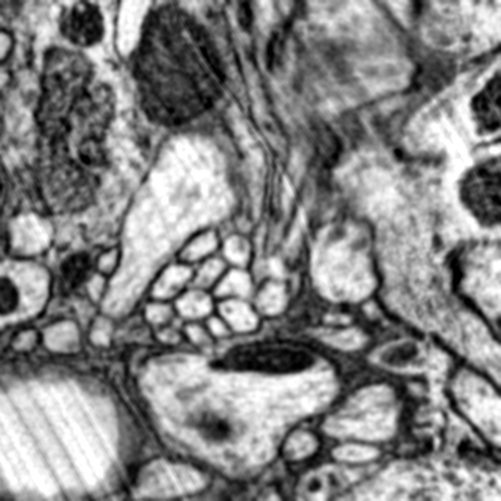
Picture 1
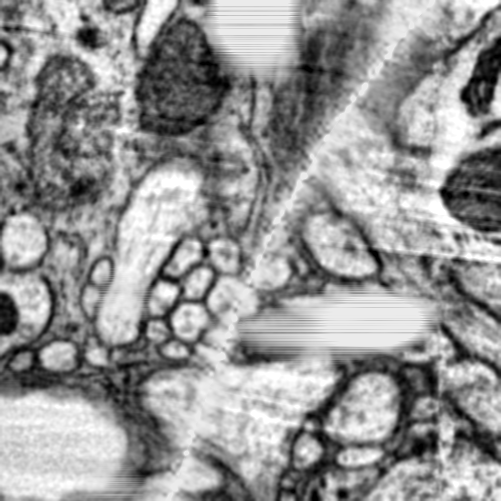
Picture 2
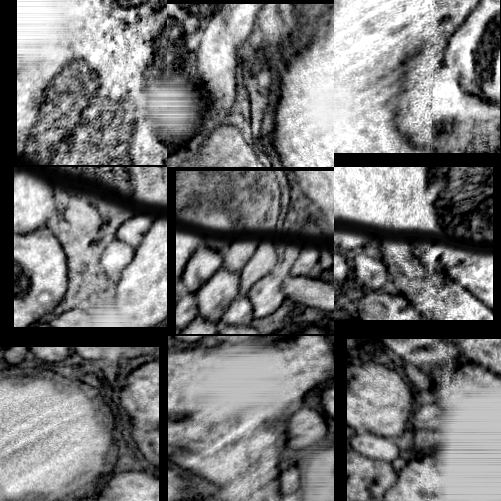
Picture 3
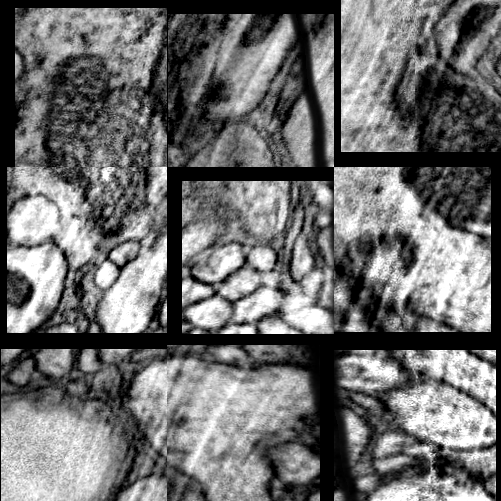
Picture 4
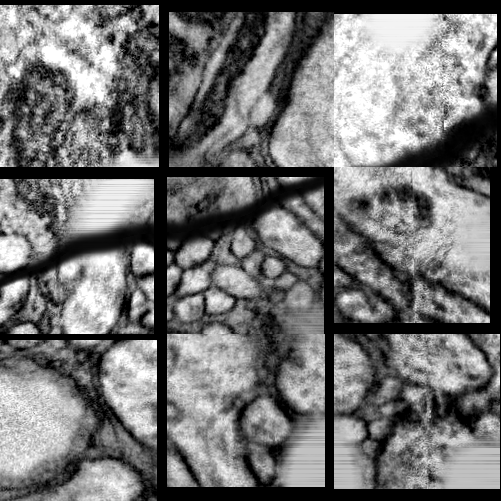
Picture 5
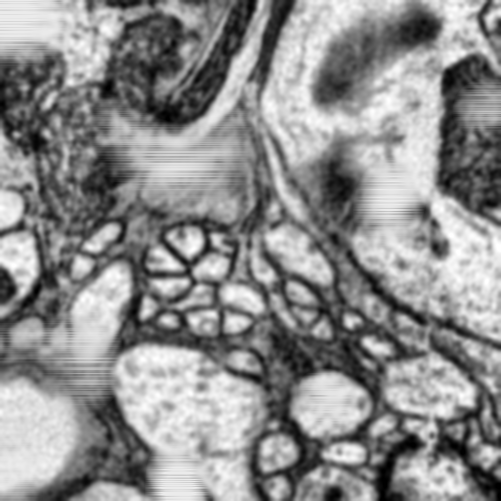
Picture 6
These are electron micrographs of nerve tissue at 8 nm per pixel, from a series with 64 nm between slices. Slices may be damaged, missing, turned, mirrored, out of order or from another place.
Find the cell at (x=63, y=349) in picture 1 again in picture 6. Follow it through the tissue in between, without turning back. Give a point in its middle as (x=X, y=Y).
(x=27, y=334)

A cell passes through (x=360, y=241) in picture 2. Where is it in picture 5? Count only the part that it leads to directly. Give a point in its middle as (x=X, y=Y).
(x=279, y=230)

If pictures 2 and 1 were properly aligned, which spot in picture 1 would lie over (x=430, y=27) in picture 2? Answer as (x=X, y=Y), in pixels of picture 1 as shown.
(x=450, y=46)

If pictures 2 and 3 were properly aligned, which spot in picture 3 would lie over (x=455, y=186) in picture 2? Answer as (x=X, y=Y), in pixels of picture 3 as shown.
(x=449, y=200)

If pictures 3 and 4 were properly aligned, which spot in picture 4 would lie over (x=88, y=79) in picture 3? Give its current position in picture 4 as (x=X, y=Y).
(x=102, y=72)

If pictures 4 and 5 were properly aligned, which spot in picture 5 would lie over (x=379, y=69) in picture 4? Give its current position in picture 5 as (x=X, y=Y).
(x=400, y=122)

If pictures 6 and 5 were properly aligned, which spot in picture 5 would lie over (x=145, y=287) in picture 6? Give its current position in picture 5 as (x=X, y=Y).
(x=132, y=285)

